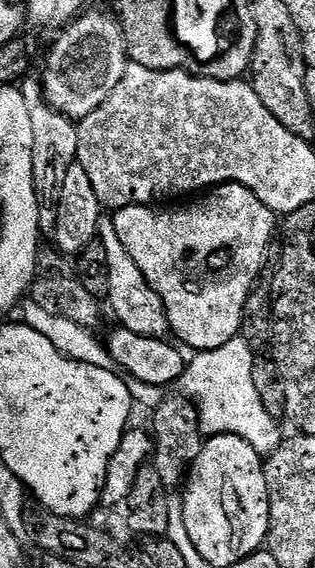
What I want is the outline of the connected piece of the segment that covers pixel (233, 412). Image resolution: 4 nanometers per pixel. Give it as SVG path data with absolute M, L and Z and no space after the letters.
M240 336L228 340L215 350L204 350L189 359L180 379L181 393L197 411L199 427L206 436L231 434L248 440L252 448L263 456L273 454L284 441L284 433L278 427L279 419L269 414L253 384L252 372L256 359L255 351Z

